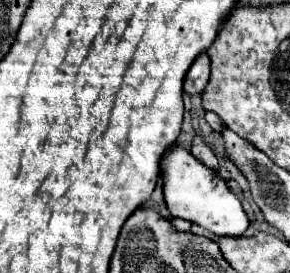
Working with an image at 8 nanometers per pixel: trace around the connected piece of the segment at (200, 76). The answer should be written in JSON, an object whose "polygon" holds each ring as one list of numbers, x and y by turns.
{"polygon":[[201,53,195,59,195,63,191,65,191,69,187,71,183,89,189,95,199,95,199,93,203,93,207,83,209,83,209,57,207,57,207,53]]}

